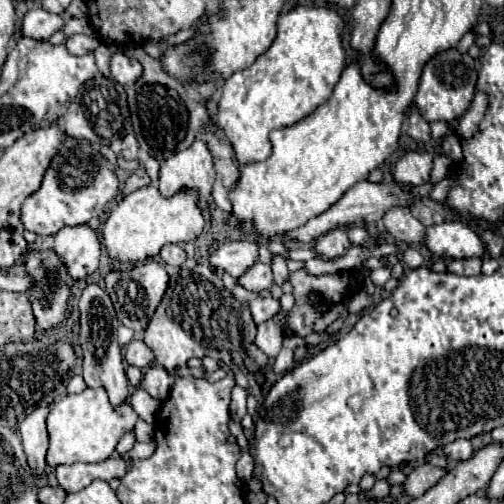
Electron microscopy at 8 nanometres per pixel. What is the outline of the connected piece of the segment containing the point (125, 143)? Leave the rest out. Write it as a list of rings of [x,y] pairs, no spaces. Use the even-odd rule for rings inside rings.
[[[130,133],[130,135],[126,135],[124,139],[122,139],[122,157],[124,159],[128,159],[128,161],[132,161],[132,159],[136,159],[136,153],[138,153],[138,141],[136,141],[136,137]]]

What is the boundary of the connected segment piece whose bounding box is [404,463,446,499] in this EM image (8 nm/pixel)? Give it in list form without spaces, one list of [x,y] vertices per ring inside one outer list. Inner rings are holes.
[[[424,463],[424,465],[418,465],[410,475],[408,475],[408,481],[404,483],[404,495],[408,495],[410,499],[416,499],[416,497],[422,497],[430,487],[434,487],[438,483],[438,479],[442,479],[446,475],[446,471],[430,465],[430,463]]]

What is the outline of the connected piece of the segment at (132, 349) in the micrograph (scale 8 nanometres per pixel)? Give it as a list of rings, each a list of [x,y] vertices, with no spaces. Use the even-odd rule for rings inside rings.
[[[132,339],[126,347],[126,363],[144,369],[154,363],[154,355],[150,353],[150,349],[146,349],[146,345],[142,345],[140,339]]]

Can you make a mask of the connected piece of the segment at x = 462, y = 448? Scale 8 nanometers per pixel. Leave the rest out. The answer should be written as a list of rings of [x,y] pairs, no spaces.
[[[458,439],[458,441],[450,443],[450,445],[446,445],[442,451],[444,451],[444,455],[448,457],[450,463],[458,463],[458,461],[470,459],[474,455],[474,449],[472,449],[470,441],[466,441],[466,439]]]

